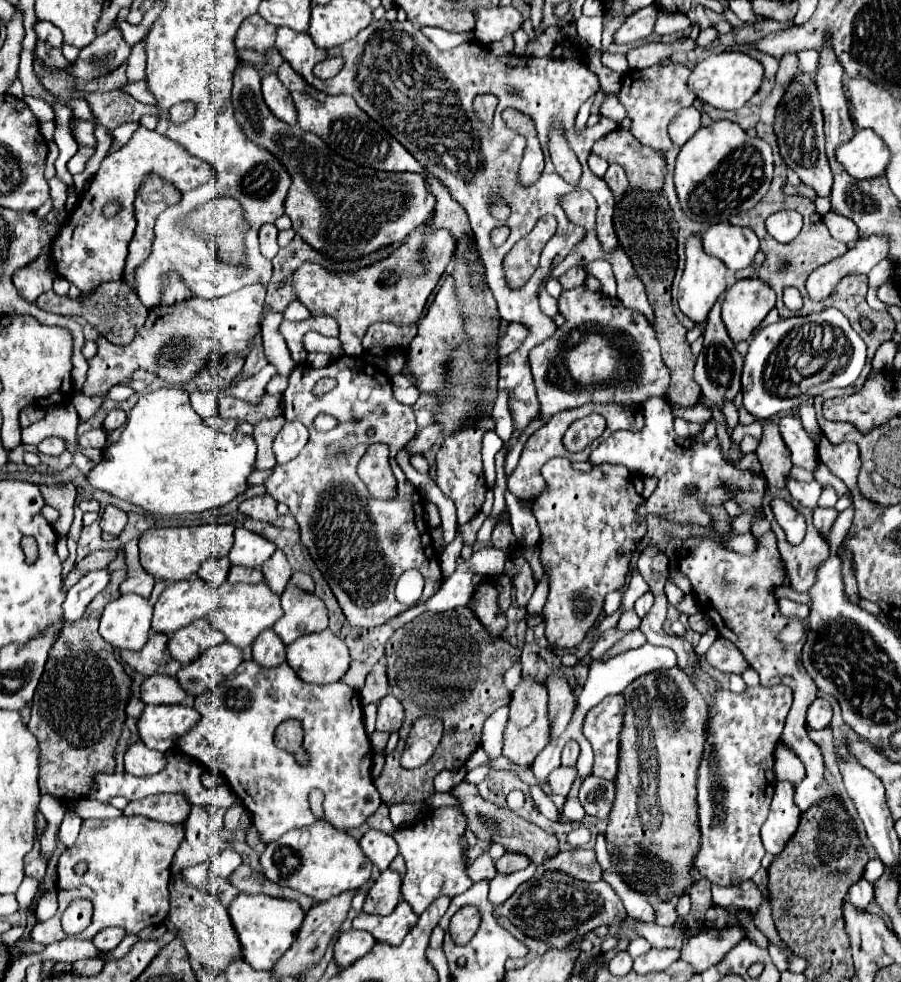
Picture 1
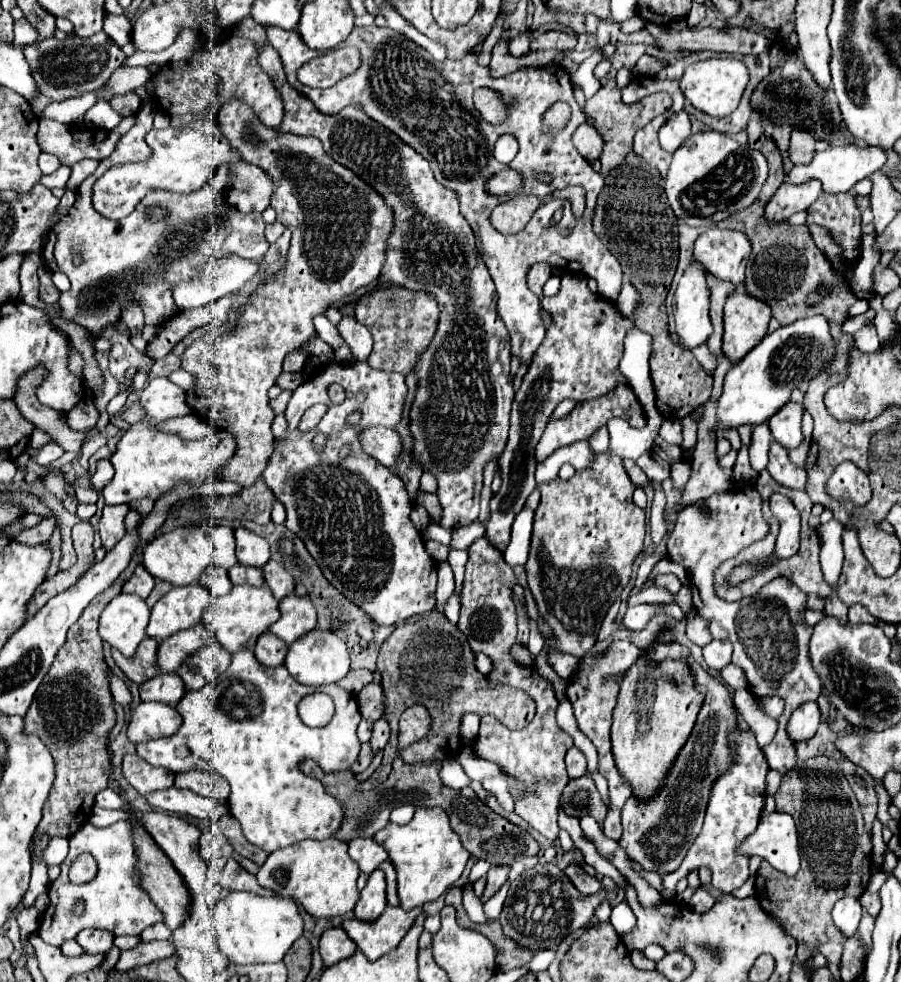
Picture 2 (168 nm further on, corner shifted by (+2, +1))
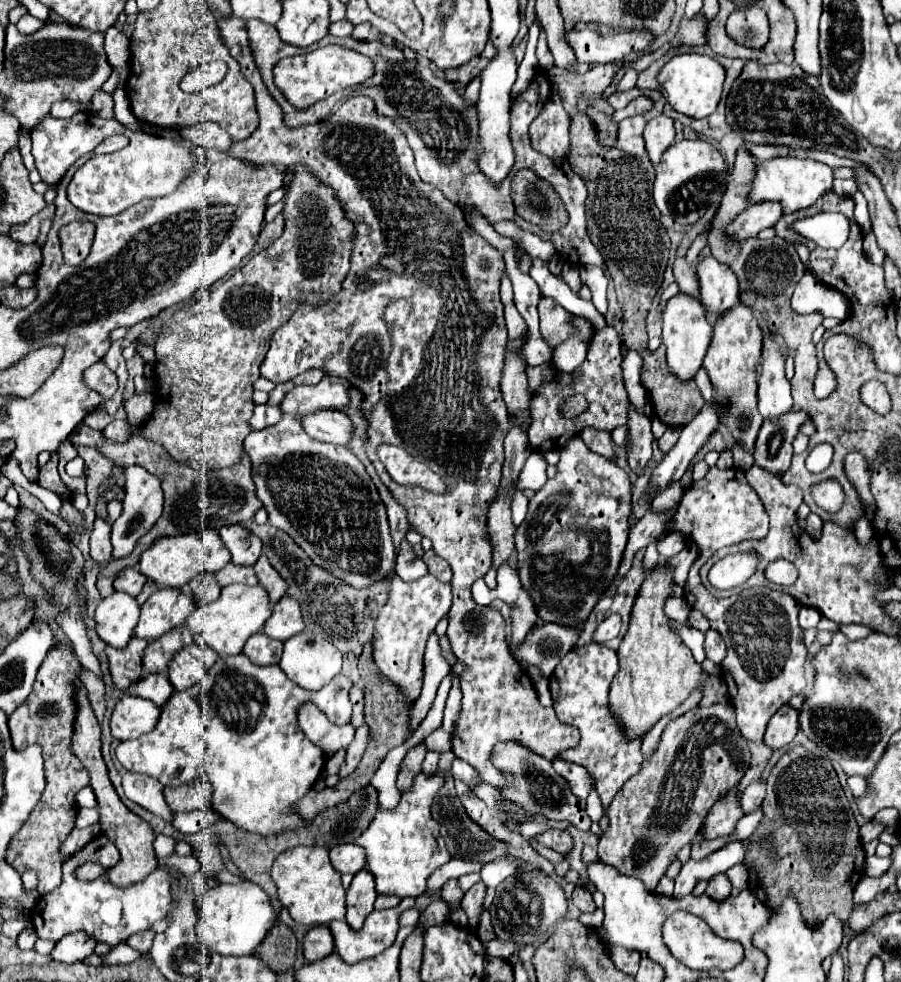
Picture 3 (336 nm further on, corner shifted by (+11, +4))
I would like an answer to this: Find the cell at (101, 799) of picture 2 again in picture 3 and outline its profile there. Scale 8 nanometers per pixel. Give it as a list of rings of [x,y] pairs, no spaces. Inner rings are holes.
[[[91,787],[81,789],[81,791],[75,795],[75,799],[77,799],[77,805],[79,805],[79,807],[97,807],[97,799],[95,799],[95,793],[93,793]]]

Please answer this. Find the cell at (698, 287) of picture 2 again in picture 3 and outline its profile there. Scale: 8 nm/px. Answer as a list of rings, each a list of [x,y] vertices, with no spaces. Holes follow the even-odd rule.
[[[677,293],[673,299],[669,299],[667,309],[663,313],[663,343],[667,347],[667,365],[679,381],[695,379],[697,371],[701,369],[703,357],[709,349],[711,337],[713,327],[709,325],[705,309],[703,305],[699,305],[699,299],[693,299],[685,293]]]

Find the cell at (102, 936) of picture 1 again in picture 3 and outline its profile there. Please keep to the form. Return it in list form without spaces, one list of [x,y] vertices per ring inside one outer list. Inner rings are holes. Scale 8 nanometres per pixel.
[[[71,933],[55,943],[55,947],[51,951],[51,959],[71,965],[71,963],[83,961],[85,957],[89,957],[93,953],[95,945],[97,943],[87,933]]]

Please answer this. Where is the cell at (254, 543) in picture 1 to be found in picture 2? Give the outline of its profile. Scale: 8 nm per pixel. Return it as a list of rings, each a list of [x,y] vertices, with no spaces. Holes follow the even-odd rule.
[[[248,528],[236,530],[236,556],[240,564],[262,568],[270,560],[268,542]]]

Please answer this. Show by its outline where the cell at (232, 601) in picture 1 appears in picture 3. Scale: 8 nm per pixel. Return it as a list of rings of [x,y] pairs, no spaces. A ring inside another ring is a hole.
[[[233,583],[233,585],[227,585],[221,589],[221,597],[217,601],[197,607],[189,615],[187,625],[191,627],[191,631],[199,643],[205,643],[219,655],[237,655],[243,651],[245,641],[253,633],[259,633],[263,629],[265,621],[269,619],[269,613],[271,613],[269,597],[261,585],[249,587],[249,585]]]

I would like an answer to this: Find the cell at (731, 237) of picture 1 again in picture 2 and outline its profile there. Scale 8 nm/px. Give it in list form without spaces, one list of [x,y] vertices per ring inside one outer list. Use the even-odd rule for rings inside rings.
[[[718,226],[708,228],[694,244],[694,258],[702,262],[710,274],[734,284],[744,282],[750,252],[752,244],[744,232],[722,230]]]

